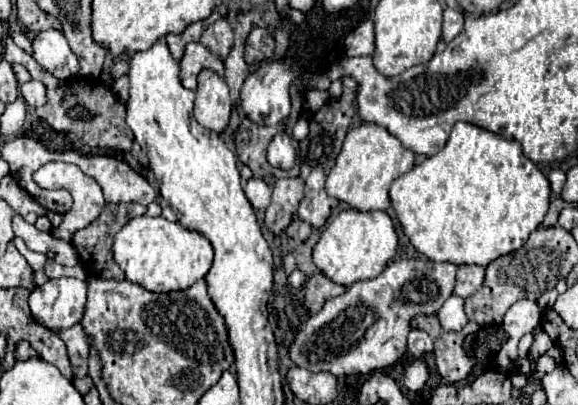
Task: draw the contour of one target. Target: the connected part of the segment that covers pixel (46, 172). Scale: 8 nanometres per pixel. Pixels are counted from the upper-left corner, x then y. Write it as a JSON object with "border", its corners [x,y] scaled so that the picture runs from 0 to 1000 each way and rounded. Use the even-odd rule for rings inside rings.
{"border":[[[87,398],[87,402],[73,407],[73,412],[59,427],[59,447],[62,447],[62,452],[73,452],[73,457],[66,457],[66,462],[73,462],[73,467],[83,467],[83,462],[114,462],[114,467],[125,477],[125,486],[128,486],[125,516],[121,516],[118,526],[111,526],[111,536],[107,536],[107,556],[97,560],[97,565],[90,565],[90,580],[93,580],[97,590],[111,590],[114,600],[125,600],[128,575],[131,575],[135,565],[152,560],[152,556],[173,531],[173,521],[180,516],[180,486],[176,486],[176,472],[173,472],[173,462],[170,462],[170,452],[163,452],[163,442],[149,437],[149,432],[145,432],[135,412],[128,412],[128,407],[114,407],[114,402],[104,402],[104,398]]]}

